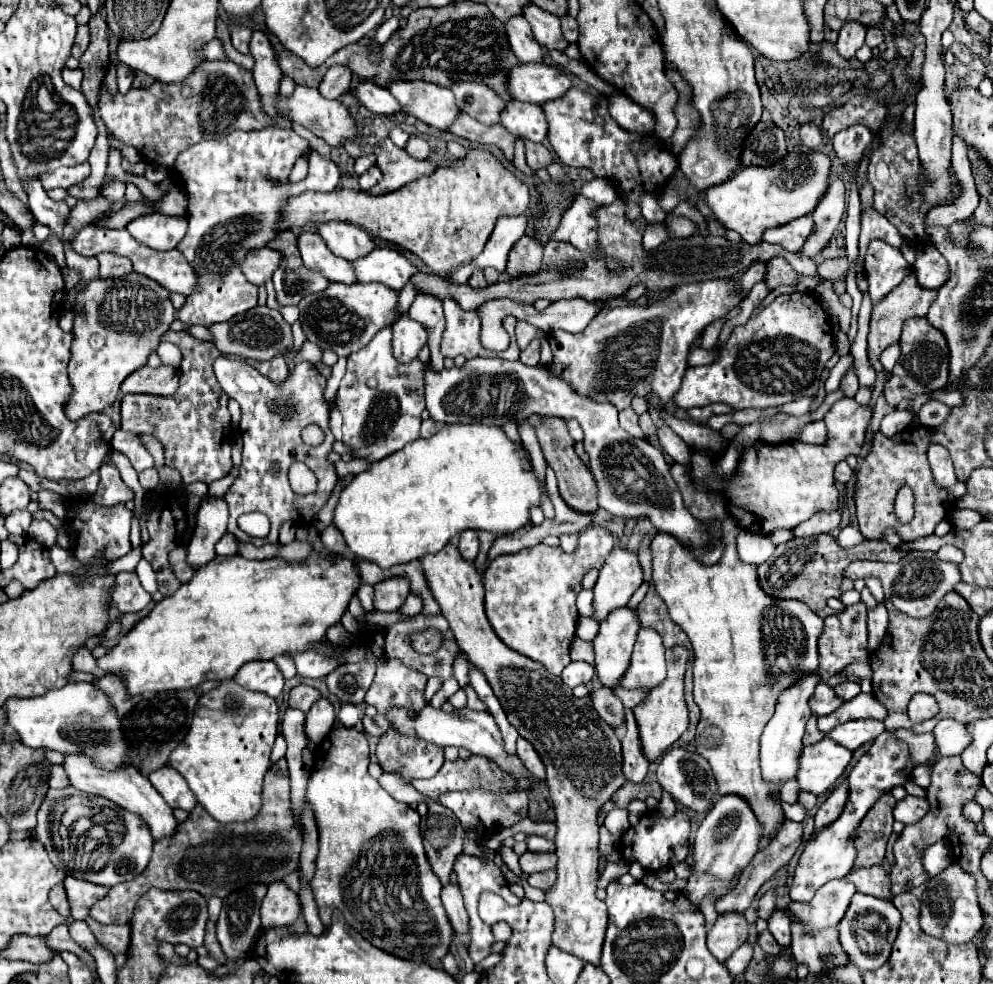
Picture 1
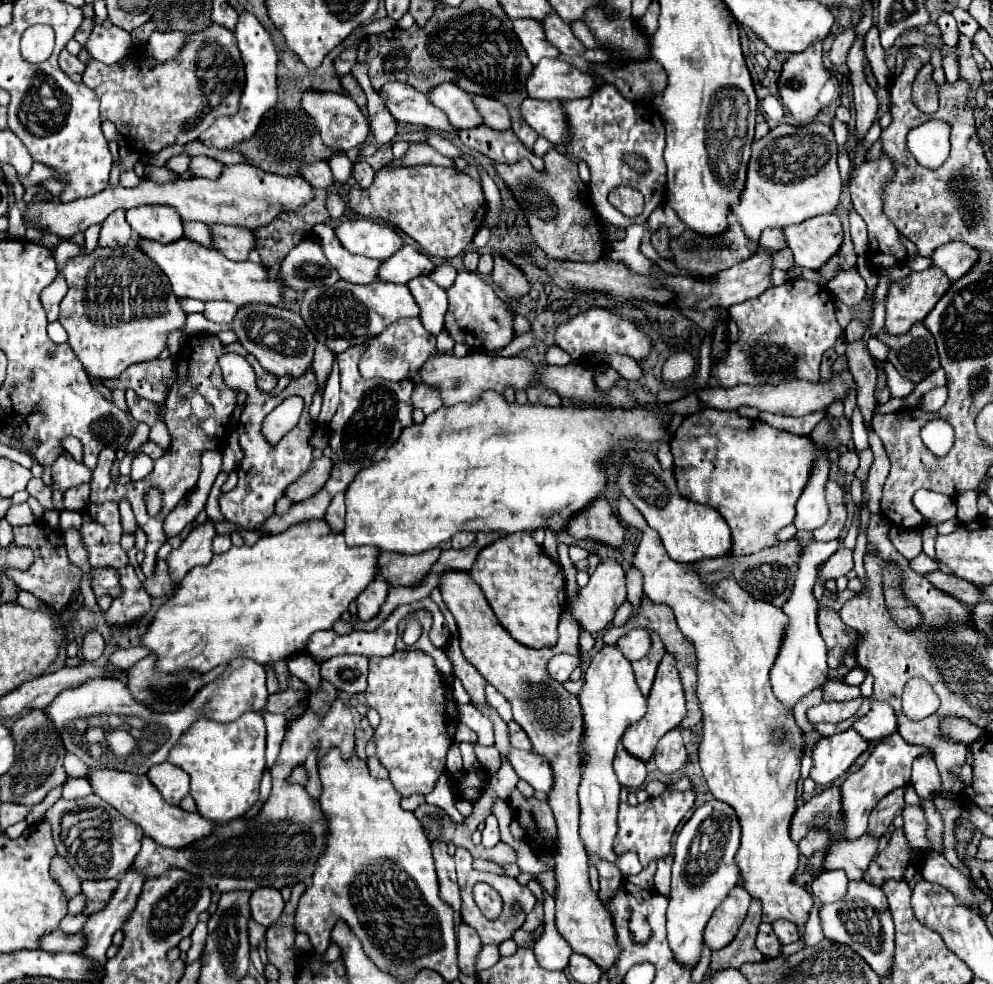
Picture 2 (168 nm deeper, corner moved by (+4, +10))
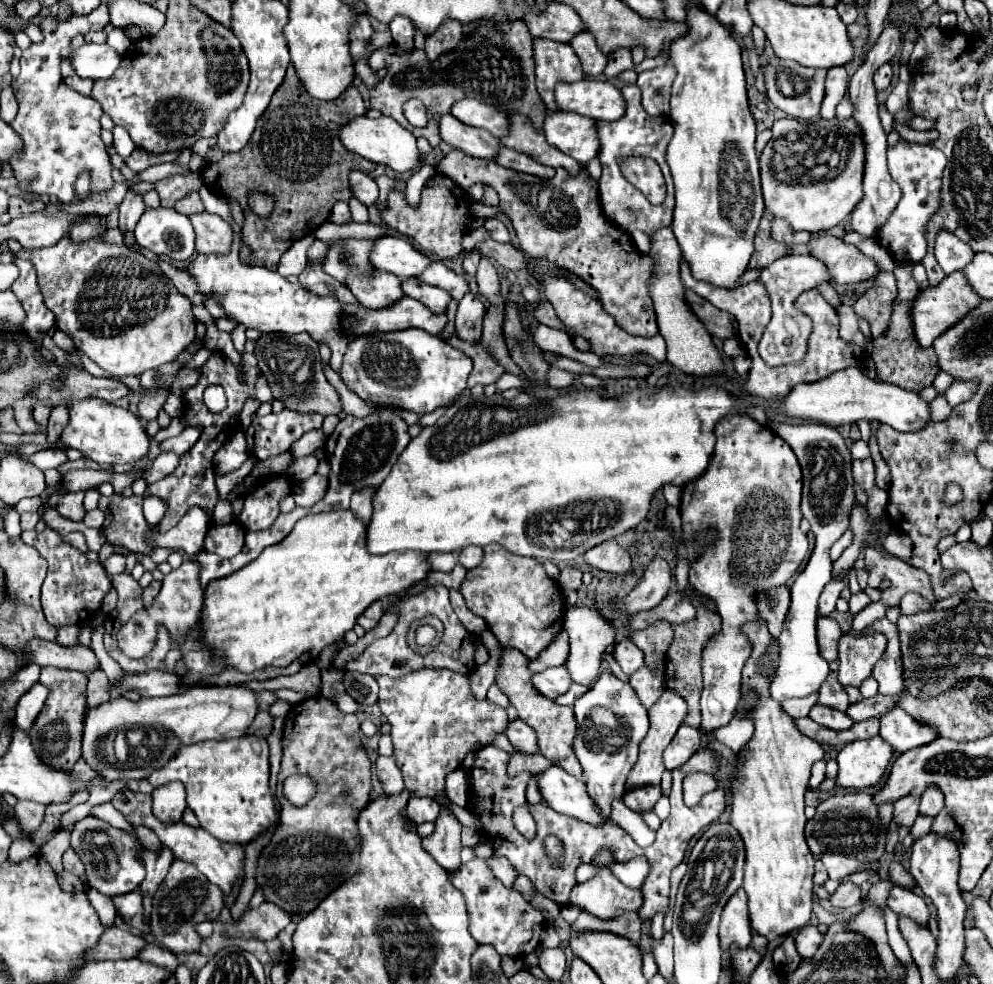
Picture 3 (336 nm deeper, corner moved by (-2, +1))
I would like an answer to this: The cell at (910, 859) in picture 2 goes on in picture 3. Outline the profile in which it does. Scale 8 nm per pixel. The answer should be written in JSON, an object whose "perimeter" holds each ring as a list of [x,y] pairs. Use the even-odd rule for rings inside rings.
{"perimeter":[[[891,863],[891,875],[889,875],[889,879],[895,885],[911,885],[913,883],[913,877],[905,871],[905,867],[901,863]]]}

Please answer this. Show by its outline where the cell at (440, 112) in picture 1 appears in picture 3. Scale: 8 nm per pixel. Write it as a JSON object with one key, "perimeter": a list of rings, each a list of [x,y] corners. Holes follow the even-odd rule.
{"perimeter":[[[461,99],[453,105],[453,117],[471,127],[481,127],[491,131],[495,137],[505,137],[509,133],[509,113],[485,105],[477,99]]]}

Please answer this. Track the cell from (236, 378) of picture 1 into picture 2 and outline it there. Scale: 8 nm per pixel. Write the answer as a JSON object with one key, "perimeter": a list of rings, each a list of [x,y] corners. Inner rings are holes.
{"perimeter":[[[233,352],[221,354],[219,356],[219,366],[221,366],[221,372],[223,372],[223,382],[227,382],[227,386],[231,386],[231,390],[247,394],[241,418],[237,423],[239,444],[241,444],[241,450],[245,454],[241,464],[239,464],[239,470],[237,470],[239,482],[231,492],[221,492],[219,494],[219,506],[221,506],[221,514],[225,516],[225,520],[229,520],[231,524],[239,524],[245,530],[255,530],[259,524],[267,522],[267,518],[273,514],[275,502],[281,496],[285,496],[285,490],[299,476],[303,476],[311,468],[313,448],[309,444],[309,438],[315,432],[315,422],[313,422],[313,418],[309,414],[309,406],[311,406],[311,398],[313,398],[313,394],[317,390],[317,376],[315,376],[313,368],[307,368],[281,394],[271,396],[269,392],[259,390],[257,380],[255,380],[255,372],[253,372],[253,368],[249,366],[249,362],[243,356],[233,354]],[[293,394],[299,394],[305,400],[301,422],[293,430],[289,430],[279,440],[279,444],[271,446],[271,444],[267,444],[267,440],[261,434],[261,422],[275,406],[279,406],[287,396],[293,396]]]}

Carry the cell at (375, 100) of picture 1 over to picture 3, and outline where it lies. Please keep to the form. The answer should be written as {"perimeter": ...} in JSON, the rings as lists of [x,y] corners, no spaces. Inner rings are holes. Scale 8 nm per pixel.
{"perimeter":[[[443,115],[439,121],[439,131],[441,131],[441,139],[473,157],[481,157],[481,159],[489,159],[493,161],[497,151],[501,151],[501,141],[493,135],[489,135],[489,131],[481,131],[477,127],[469,127],[465,123],[461,123],[459,119],[455,119],[453,115]]]}

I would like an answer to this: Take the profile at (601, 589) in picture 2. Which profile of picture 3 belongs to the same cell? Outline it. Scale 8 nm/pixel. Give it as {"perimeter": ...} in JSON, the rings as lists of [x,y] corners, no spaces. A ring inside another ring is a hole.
{"perimeter":[[[569,607],[565,613],[563,629],[569,633],[569,639],[571,639],[571,653],[565,663],[569,677],[571,677],[571,681],[575,681],[579,685],[591,687],[599,677],[599,665],[601,665],[601,659],[603,659],[607,645],[613,643],[615,629],[593,607]]]}

